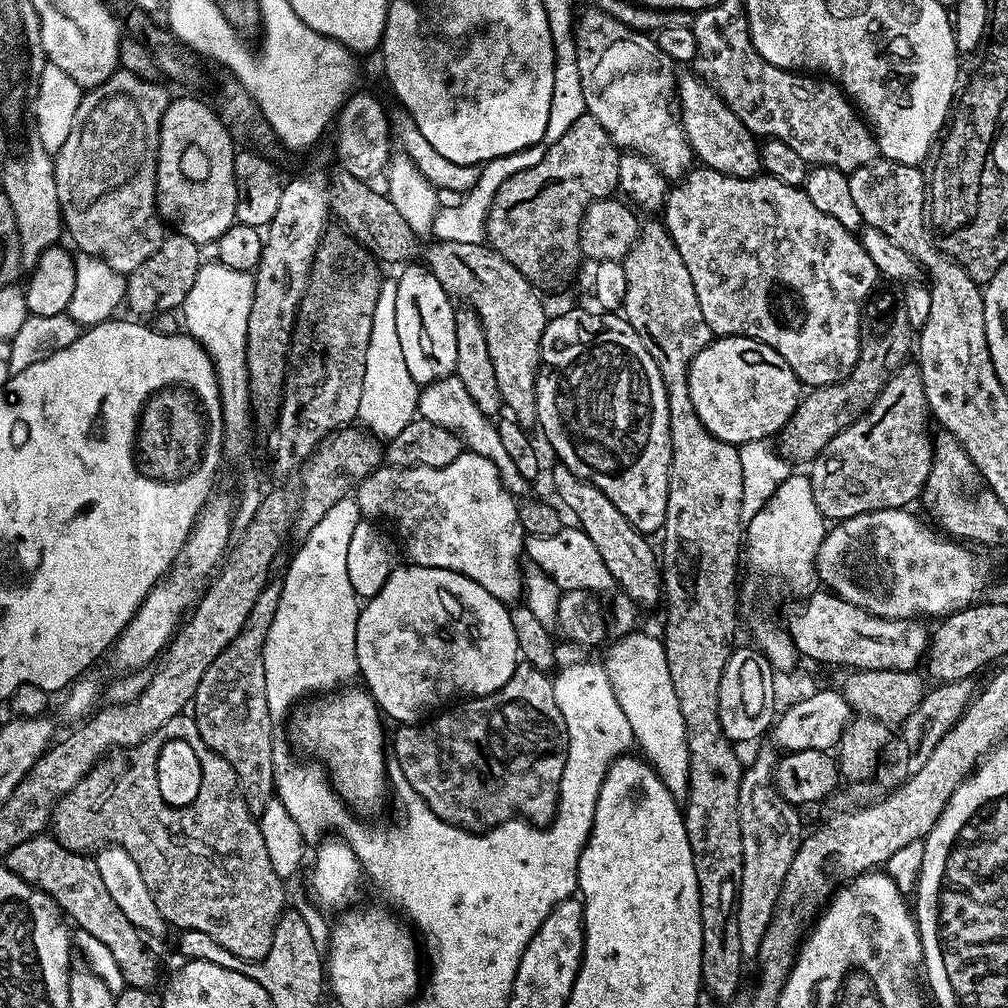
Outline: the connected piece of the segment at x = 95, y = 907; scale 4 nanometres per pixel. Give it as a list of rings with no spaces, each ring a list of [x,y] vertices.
[[[41,834],[14,846],[2,857],[2,864],[49,897],[51,903],[71,923],[73,920],[81,928],[81,933],[98,938],[98,942],[102,942],[102,946],[114,954],[114,962],[118,962],[118,970],[122,970],[122,978],[127,987],[155,989],[156,979],[157,984],[161,979],[159,962],[146,948],[139,929],[127,920],[117,903],[107,894],[93,859],[86,857],[84,852],[72,852],[62,847],[59,840],[51,835]]]

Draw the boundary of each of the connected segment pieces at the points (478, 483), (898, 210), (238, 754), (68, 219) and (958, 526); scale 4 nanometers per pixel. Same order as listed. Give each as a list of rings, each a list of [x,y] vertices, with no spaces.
[[[461,454],[458,458],[454,458],[454,462],[450,462],[441,468],[393,468],[391,466],[381,466],[376,471],[371,472],[368,476],[363,477],[359,481],[360,484],[354,493],[354,499],[357,507],[360,508],[361,517],[367,518],[372,522],[385,522],[389,520],[392,523],[391,531],[394,533],[395,539],[408,551],[408,560],[413,564],[420,564],[424,568],[441,568],[442,570],[454,570],[458,574],[462,574],[466,578],[470,578],[474,582],[478,582],[478,586],[482,586],[482,590],[490,590],[490,594],[494,594],[494,598],[505,602],[516,602],[512,600],[521,599],[522,596],[522,553],[524,552],[525,533],[520,526],[520,514],[518,504],[513,493],[509,492],[500,482],[500,475],[496,473],[496,467],[489,460],[483,460],[480,456],[471,454]]]
[[[877,158],[871,164],[856,168],[848,176],[850,195],[858,205],[864,224],[874,230],[882,230],[890,242],[902,246],[917,261],[924,262],[934,244],[924,233],[926,228],[926,176],[915,164],[899,164],[893,160]]]
[[[268,579],[234,642],[230,642],[230,646],[226,646],[226,650],[222,650],[222,654],[210,662],[206,674],[202,674],[202,682],[198,682],[196,697],[190,705],[200,741],[207,751],[216,752],[226,758],[226,762],[230,762],[240,787],[240,797],[253,814],[262,813],[266,802],[274,796],[274,765],[271,757],[274,721],[268,713],[266,702],[266,670],[262,650],[270,622],[274,622],[274,610],[278,610],[278,598],[283,585],[283,579]]]
[[[119,69],[112,73],[112,76],[104,83],[100,83],[98,87],[89,88],[80,97],[80,105],[74,114],[74,122],[70,126],[70,134],[66,134],[66,142],[62,142],[60,151],[55,153],[53,157],[55,196],[59,202],[59,210],[63,231],[80,247],[79,251],[86,256],[96,256],[100,260],[105,260],[114,271],[127,274],[138,270],[138,266],[142,266],[142,262],[146,262],[146,258],[150,258],[150,254],[154,254],[154,250],[158,250],[158,246],[164,241],[166,235],[165,225],[162,223],[161,217],[158,215],[156,206],[156,154],[150,154],[150,146],[144,142],[144,120],[142,116],[150,114],[152,108],[152,144],[154,144],[154,126],[160,126],[164,112],[158,112],[162,104],[170,103],[170,94],[160,84],[155,84],[155,79],[145,78],[129,72],[128,69]]]
[[[943,430],[937,433],[932,442],[932,469],[924,483],[922,504],[925,504],[928,516],[933,520],[931,523],[941,533],[956,538],[964,527],[974,526],[974,518],[980,518],[979,514],[970,514],[970,506],[966,504],[968,492],[972,492],[978,486],[980,472],[966,454],[966,450],[962,450],[960,443],[950,433]]]

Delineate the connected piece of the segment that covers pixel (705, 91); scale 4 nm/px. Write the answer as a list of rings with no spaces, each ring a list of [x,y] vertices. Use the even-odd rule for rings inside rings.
[[[689,74],[675,81],[675,91],[680,91],[680,112],[678,108],[678,123],[684,130],[684,136],[688,139],[688,144],[692,147],[695,159],[703,167],[713,168],[719,172],[724,172],[727,176],[755,176],[761,171],[760,152],[758,140],[748,127],[739,120],[736,115],[722,102],[722,98],[709,86],[704,83],[699,76]]]

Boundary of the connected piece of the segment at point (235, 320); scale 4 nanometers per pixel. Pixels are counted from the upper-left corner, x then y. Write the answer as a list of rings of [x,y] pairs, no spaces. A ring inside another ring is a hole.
[[[210,260],[210,263],[201,263],[180,307],[185,331],[206,350],[216,375],[220,368],[228,368],[228,372],[232,372],[232,368],[236,368],[236,360],[246,364],[246,322],[253,305],[255,285],[255,277],[251,273],[230,270],[225,264]]]

